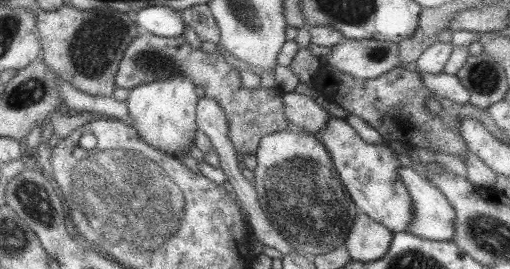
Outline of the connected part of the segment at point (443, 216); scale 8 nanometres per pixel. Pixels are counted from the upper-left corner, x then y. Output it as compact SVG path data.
M399 167L398 178L404 183L412 205L413 215L406 231L423 239L450 241L455 212L443 194L412 168Z

